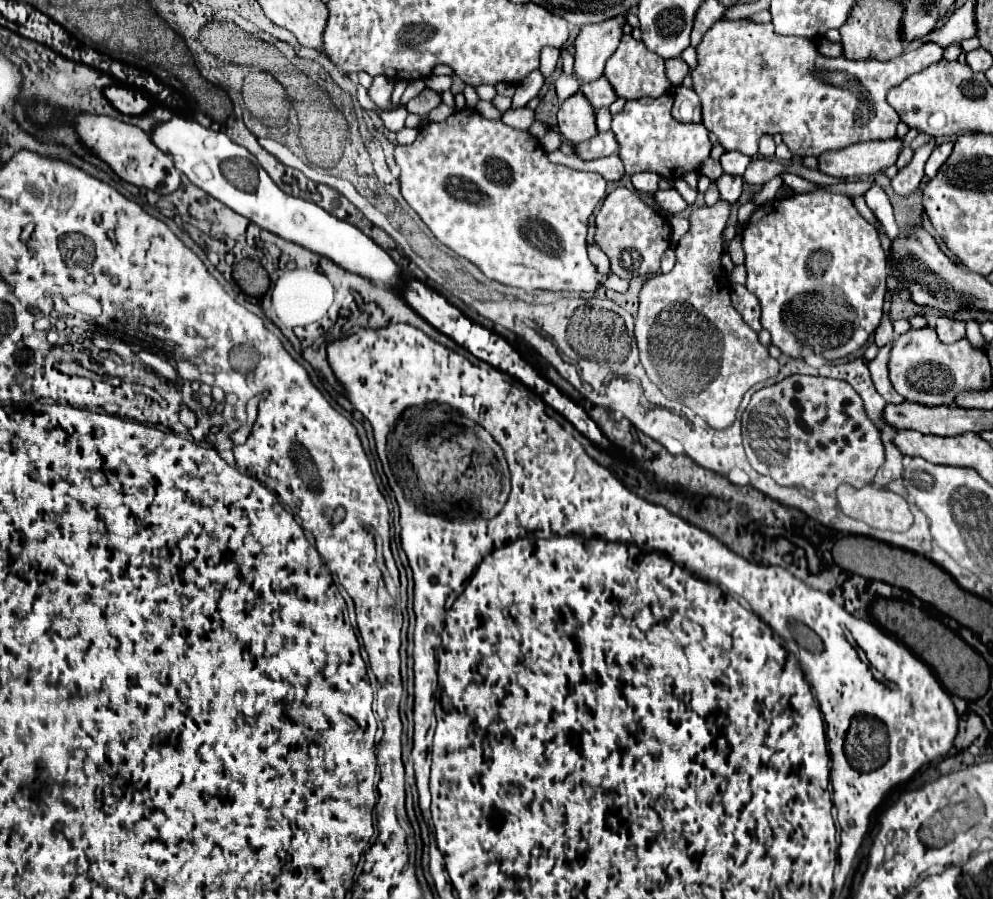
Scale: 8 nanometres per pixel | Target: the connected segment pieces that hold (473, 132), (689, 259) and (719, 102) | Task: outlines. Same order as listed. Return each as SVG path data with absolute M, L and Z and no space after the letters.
M471 107L455 111L447 123L427 123L411 145L395 147L395 161L401 169L403 199L443 245L475 263L489 279L525 291L597 289L599 273L587 257L587 221L605 197L607 181L601 175L551 163L529 131L485 119Z
M717 201L713 207L705 205L691 213L691 229L677 243L677 261L673 271L667 275L657 273L649 281L645 281L639 293L639 313L635 319L635 339L647 377L663 391L665 397L687 405L713 429L727 429L729 425L733 425L743 395L755 383L779 373L777 359L771 359L767 347L759 343L757 333L739 317L729 299L729 285L721 267L721 233L727 225L731 209L731 203Z
M721 19L721 21L715 21L713 27L703 35L703 41L697 45L697 67L691 71L691 79L693 79L693 91L699 95L701 99L701 107L703 107L703 125L715 133L719 137L719 143L727 149L727 151L741 151L745 155L757 155L759 151L759 139L765 137L765 135L777 135L781 133L783 137L783 143L791 149L793 155L799 155L799 157L807 157L807 155L813 155L813 157L819 157L821 153L825 151L831 151L831 149L845 149L847 145L853 145L853 143L861 143L861 141L873 141L873 139L889 139L895 135L895 127L899 123L899 117L897 113L889 107L889 103L885 101L889 89L901 85L907 77L911 77L913 73L919 73L921 69L941 61L941 55L943 55L943 47L937 45L937 43L923 43L919 49L911 51L911 53L903 53L899 55L897 59L891 59L887 63L881 63L881 61L851 61L847 57L825 57L819 53L819 43L813 41L813 39L803 39L803 37L783 37L783 35L777 35L773 25L771 23L755 23L751 19L737 19L737 21L729 21L729 19Z

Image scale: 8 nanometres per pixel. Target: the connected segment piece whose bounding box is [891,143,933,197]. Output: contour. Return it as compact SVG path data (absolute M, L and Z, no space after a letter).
M933 143L917 149L915 155L913 155L913 161L911 161L905 169L901 169L901 171L897 173L897 177L891 181L891 187L893 187L893 191L895 191L897 195L907 197L907 195L911 195L911 193L919 187L919 183L921 183L921 179L923 179L923 175L925 175L925 173L923 173L923 167L925 167L931 151L933 151Z

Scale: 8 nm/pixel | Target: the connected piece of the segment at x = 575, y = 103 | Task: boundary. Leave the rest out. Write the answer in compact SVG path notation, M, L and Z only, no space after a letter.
M577 91L561 105L557 113L557 125L561 135L571 143L583 143L597 135L595 109L589 101L585 101L581 91Z

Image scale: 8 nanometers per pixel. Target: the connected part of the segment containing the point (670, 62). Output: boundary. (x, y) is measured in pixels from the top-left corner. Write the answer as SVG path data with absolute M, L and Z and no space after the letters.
M681 57L667 59L667 61L665 61L665 69L667 69L667 79L669 79L675 87L681 85L681 81L689 75L689 65L687 65Z

